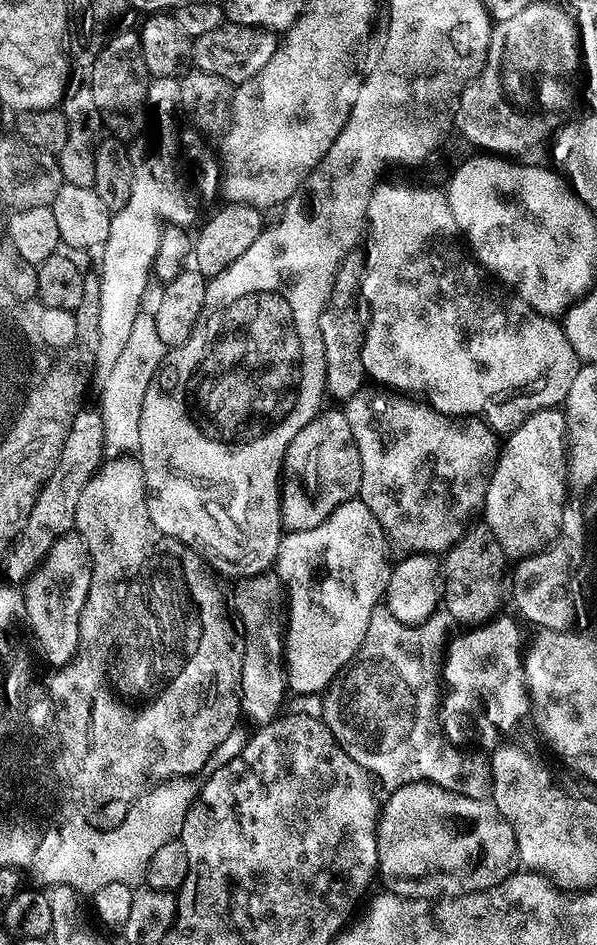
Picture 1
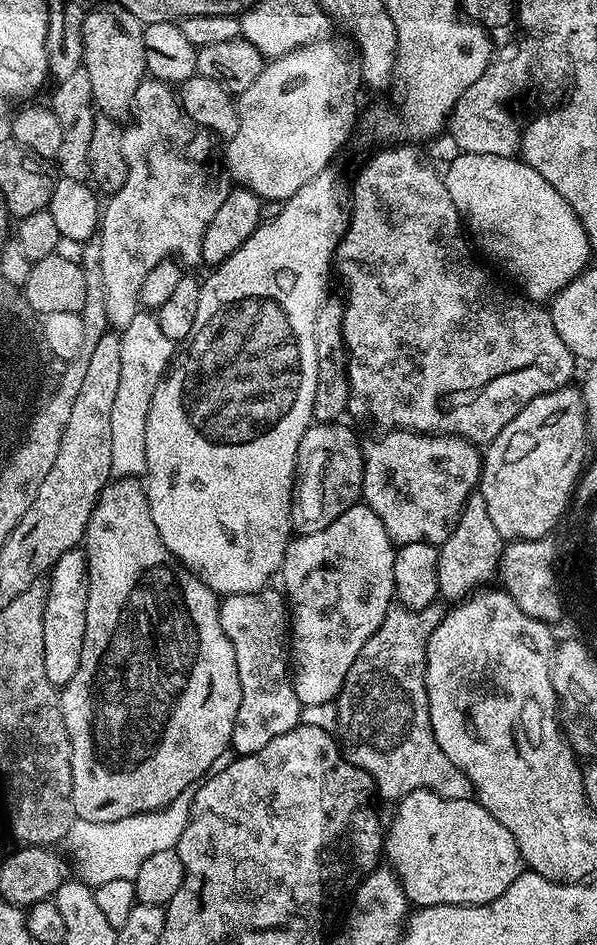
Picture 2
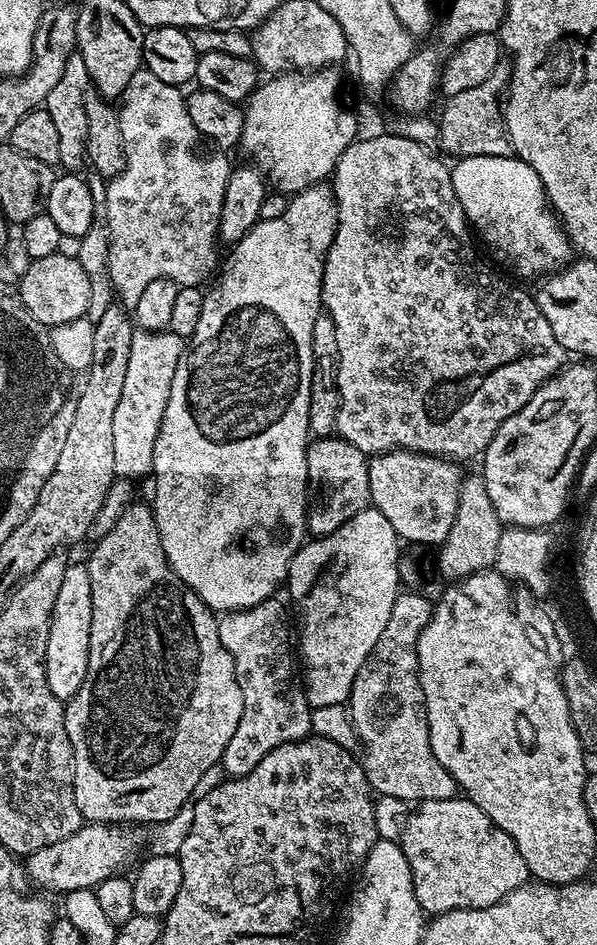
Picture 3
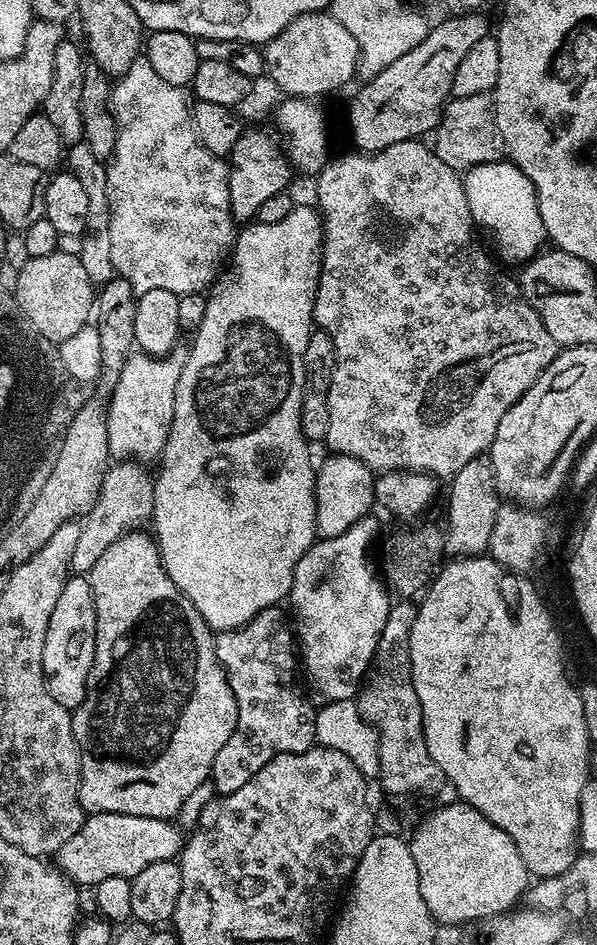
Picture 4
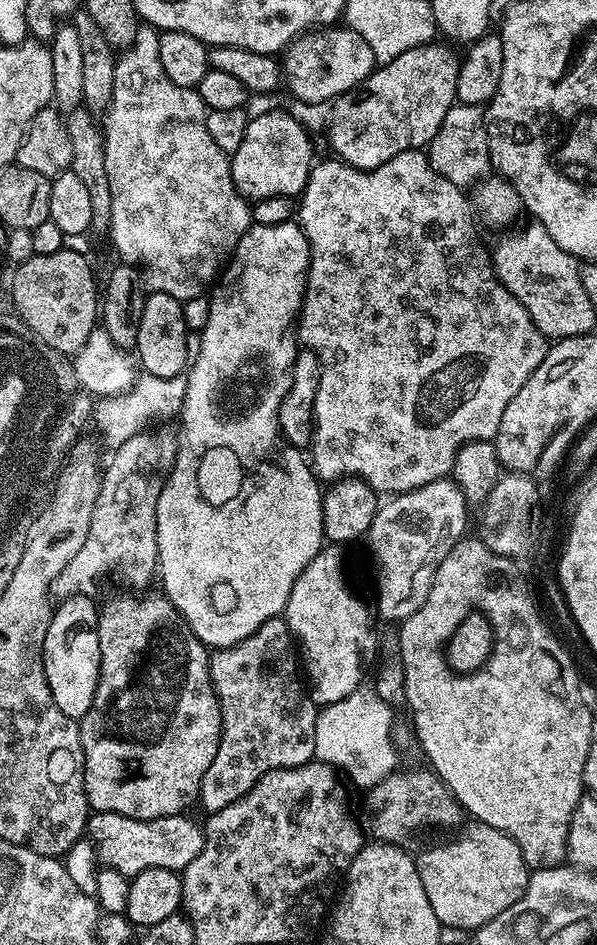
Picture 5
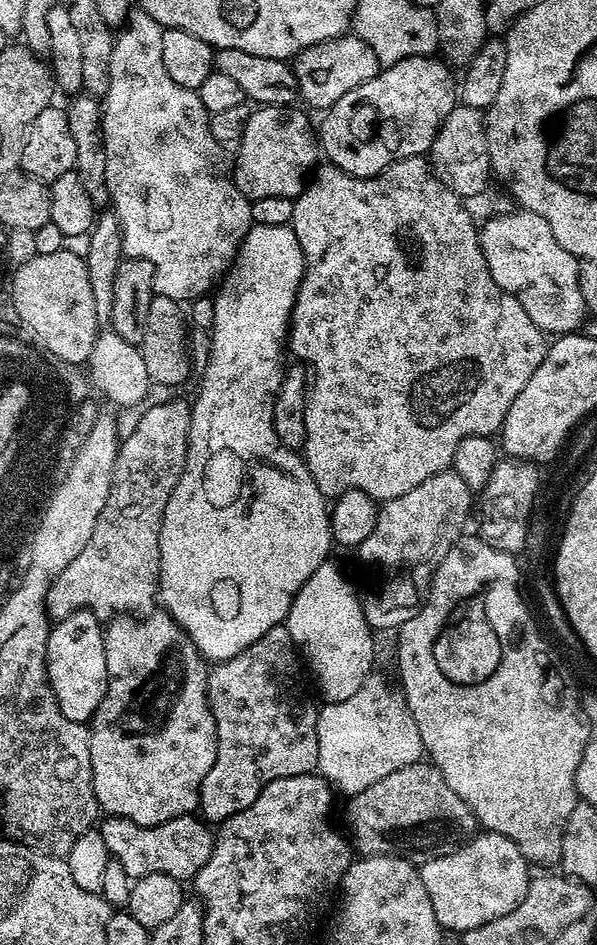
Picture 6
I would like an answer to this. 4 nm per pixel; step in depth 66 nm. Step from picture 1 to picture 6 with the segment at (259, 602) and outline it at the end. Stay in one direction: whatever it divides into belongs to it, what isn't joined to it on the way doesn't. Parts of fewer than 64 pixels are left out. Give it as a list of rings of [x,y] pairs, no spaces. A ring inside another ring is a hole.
[[[275,624],[258,642],[246,646],[234,658],[211,665],[208,673],[208,709],[216,719],[216,757],[210,774],[200,787],[200,807],[203,819],[223,822],[234,814],[246,810],[270,782],[278,778],[307,776],[318,762],[318,730],[316,717],[318,704],[312,701],[304,680],[300,677],[302,660],[296,641],[284,624]]]

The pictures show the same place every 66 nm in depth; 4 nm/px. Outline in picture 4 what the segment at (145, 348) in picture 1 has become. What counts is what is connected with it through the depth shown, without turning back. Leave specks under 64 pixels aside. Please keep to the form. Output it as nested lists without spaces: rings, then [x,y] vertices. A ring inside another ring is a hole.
[[[177,346],[165,357],[134,352],[127,358],[119,380],[107,403],[107,438],[109,455],[118,462],[135,459],[155,461],[162,453],[172,424],[174,393],[182,366],[188,357],[185,347]]]

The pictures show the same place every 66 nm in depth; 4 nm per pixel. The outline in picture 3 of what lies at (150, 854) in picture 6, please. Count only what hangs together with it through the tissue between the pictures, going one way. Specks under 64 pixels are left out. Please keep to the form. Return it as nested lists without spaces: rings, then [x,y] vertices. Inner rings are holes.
[[[85,823],[77,832],[70,834],[70,838],[62,838],[62,842],[54,842],[51,846],[42,846],[42,850],[34,850],[34,854],[27,856],[27,875],[29,872],[45,888],[45,893],[65,894],[74,890],[95,889],[106,878],[117,875],[123,869],[120,867],[135,854],[136,840],[128,832],[131,831],[115,824]]]

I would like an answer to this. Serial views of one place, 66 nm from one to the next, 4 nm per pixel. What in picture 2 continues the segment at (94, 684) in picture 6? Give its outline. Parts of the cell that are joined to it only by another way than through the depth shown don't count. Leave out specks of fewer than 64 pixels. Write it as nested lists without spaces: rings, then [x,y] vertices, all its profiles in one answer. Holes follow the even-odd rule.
[[[79,547],[71,548],[54,562],[46,576],[48,597],[44,611],[42,638],[46,658],[46,678],[56,689],[64,687],[82,662],[82,638],[86,638],[86,598],[88,597],[88,558]]]

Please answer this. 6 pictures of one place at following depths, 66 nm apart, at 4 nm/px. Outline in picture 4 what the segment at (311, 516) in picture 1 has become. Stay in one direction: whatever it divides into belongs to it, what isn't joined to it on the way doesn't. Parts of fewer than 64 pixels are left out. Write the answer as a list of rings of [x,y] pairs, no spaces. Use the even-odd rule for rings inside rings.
[[[328,454],[316,468],[316,535],[321,540],[338,538],[373,511],[376,498],[374,473],[353,456]]]

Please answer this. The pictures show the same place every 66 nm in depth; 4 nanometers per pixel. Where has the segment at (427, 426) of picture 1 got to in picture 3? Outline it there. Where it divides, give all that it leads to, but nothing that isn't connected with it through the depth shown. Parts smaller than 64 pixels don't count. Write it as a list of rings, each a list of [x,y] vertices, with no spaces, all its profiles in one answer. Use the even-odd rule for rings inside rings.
[[[381,452],[368,462],[371,507],[377,508],[390,522],[390,526],[394,526],[401,541],[439,546],[444,543],[446,534],[450,534],[450,526],[454,526],[454,514],[458,514],[458,494],[465,478],[465,473],[460,472],[460,468],[461,465],[455,460],[428,456],[425,452]]]

